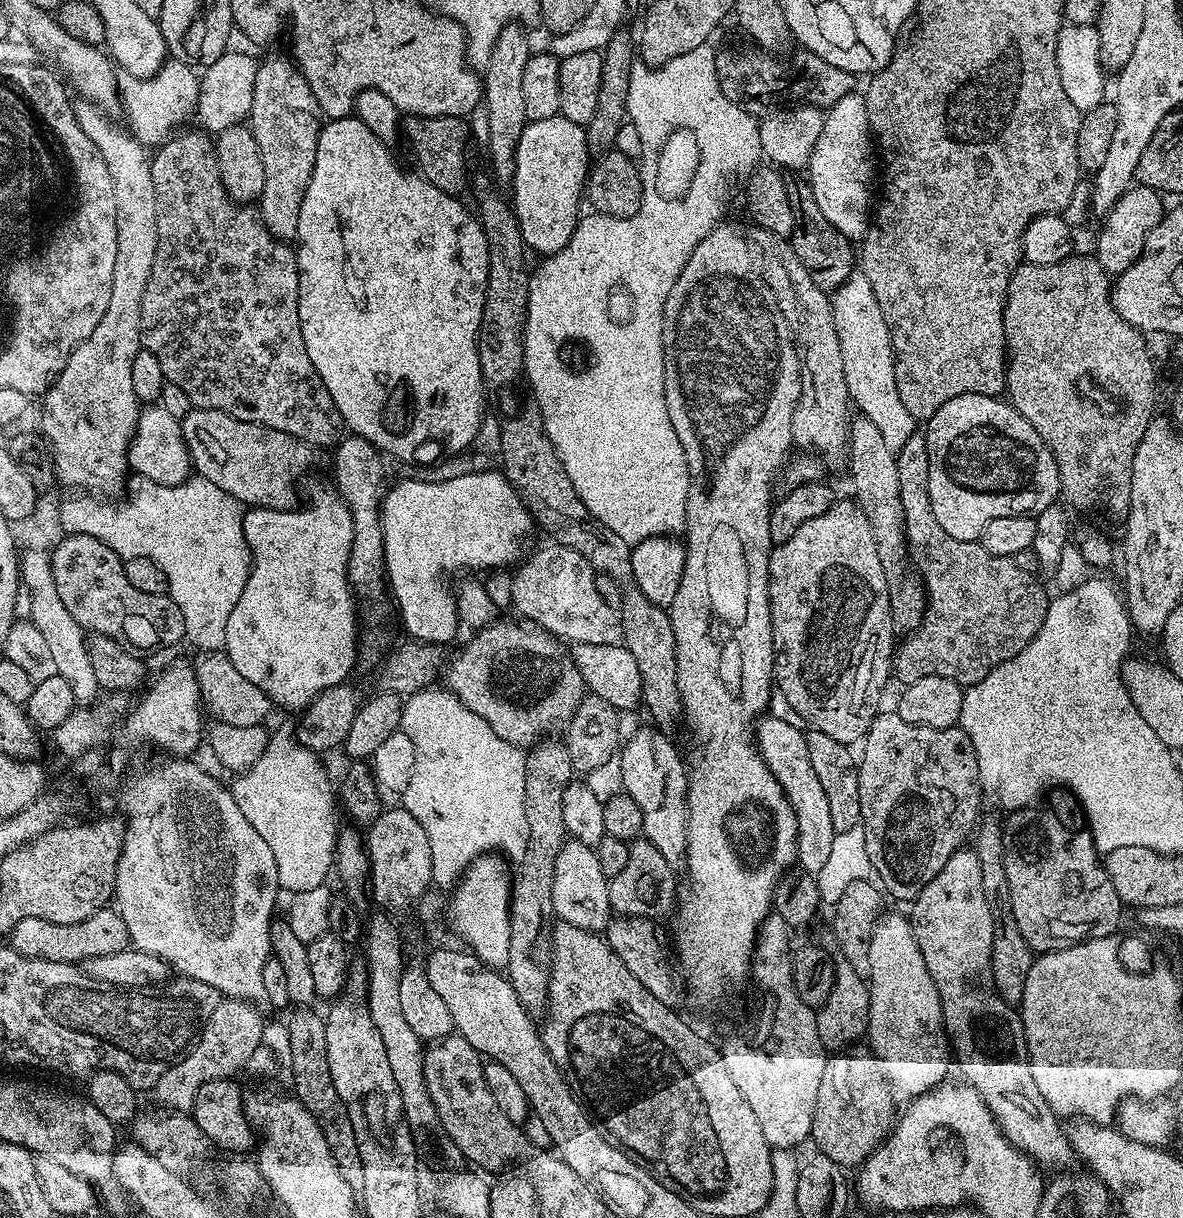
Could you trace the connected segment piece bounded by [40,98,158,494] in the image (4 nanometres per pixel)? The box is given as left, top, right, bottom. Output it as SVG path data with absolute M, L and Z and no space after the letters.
M80 98L72 105L78 124L86 130L86 136L102 154L106 170L114 182L114 202L116 203L116 225L118 226L118 252L114 254L114 282L110 282L110 306L102 314L102 322L94 326L94 334L80 343L68 356L62 374L47 392L43 393L44 413L40 420L44 423L42 435L52 451L52 465L56 467L56 479L62 485L69 484L72 490L91 490L96 494L116 494L125 487L128 467L128 446L136 433L136 423L142 407L136 399L134 385L130 379L130 366L142 350L140 343L140 319L142 318L142 294L146 294L146 282L154 266L154 250L158 246L158 226L156 225L156 199L154 198L154 178L150 152L125 127L115 124L109 113L103 112L97 104Z

